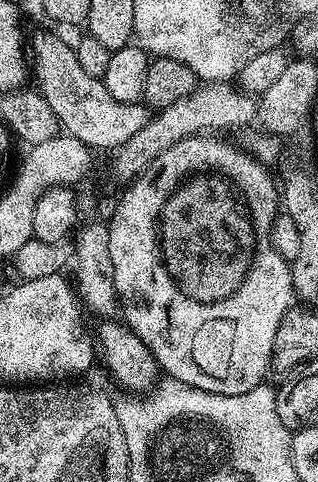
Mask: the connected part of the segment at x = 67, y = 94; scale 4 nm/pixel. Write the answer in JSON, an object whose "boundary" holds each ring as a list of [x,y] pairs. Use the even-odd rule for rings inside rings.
{"boundary":[[[38,34],[32,38],[32,72],[38,76],[37,89],[58,117],[59,127],[89,146],[91,151],[117,150],[124,140],[136,136],[136,132],[140,132],[152,117],[142,102],[115,100],[101,78],[84,72],[80,60],[76,60],[74,46],[58,34]]]}

